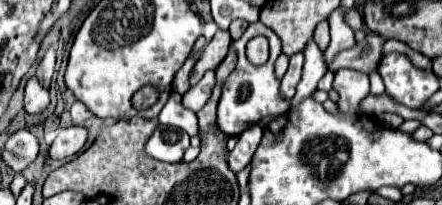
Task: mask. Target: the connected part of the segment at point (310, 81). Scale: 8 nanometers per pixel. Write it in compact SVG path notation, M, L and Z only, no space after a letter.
M309 41L305 51L305 65L303 65L303 77L301 77L301 83L297 85L297 93L295 97L291 99L291 107L295 107L299 101L303 101L305 97L309 97L315 89L317 89L317 83L321 81L321 77L327 73L327 63L325 63L325 57L323 57L323 51L317 47L315 41Z

